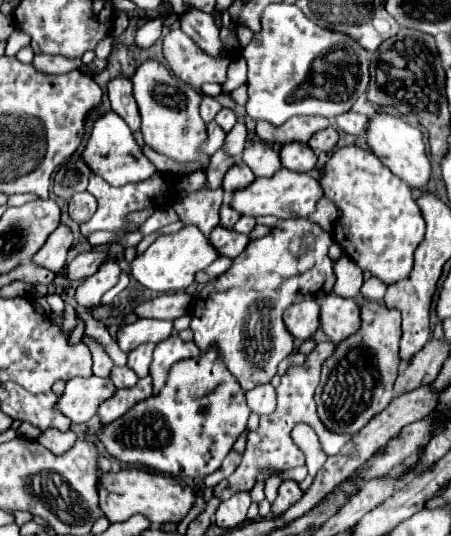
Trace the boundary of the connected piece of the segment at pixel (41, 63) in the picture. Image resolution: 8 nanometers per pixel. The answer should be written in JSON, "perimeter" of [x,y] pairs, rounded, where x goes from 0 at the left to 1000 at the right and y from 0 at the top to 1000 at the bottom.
{"perimeter":[[[78,103],[73,121],[100,136],[126,136],[131,140],[131,136],[153,136],[162,129],[175,129],[175,121],[184,121],[184,114],[135,106],[135,103]]]}

